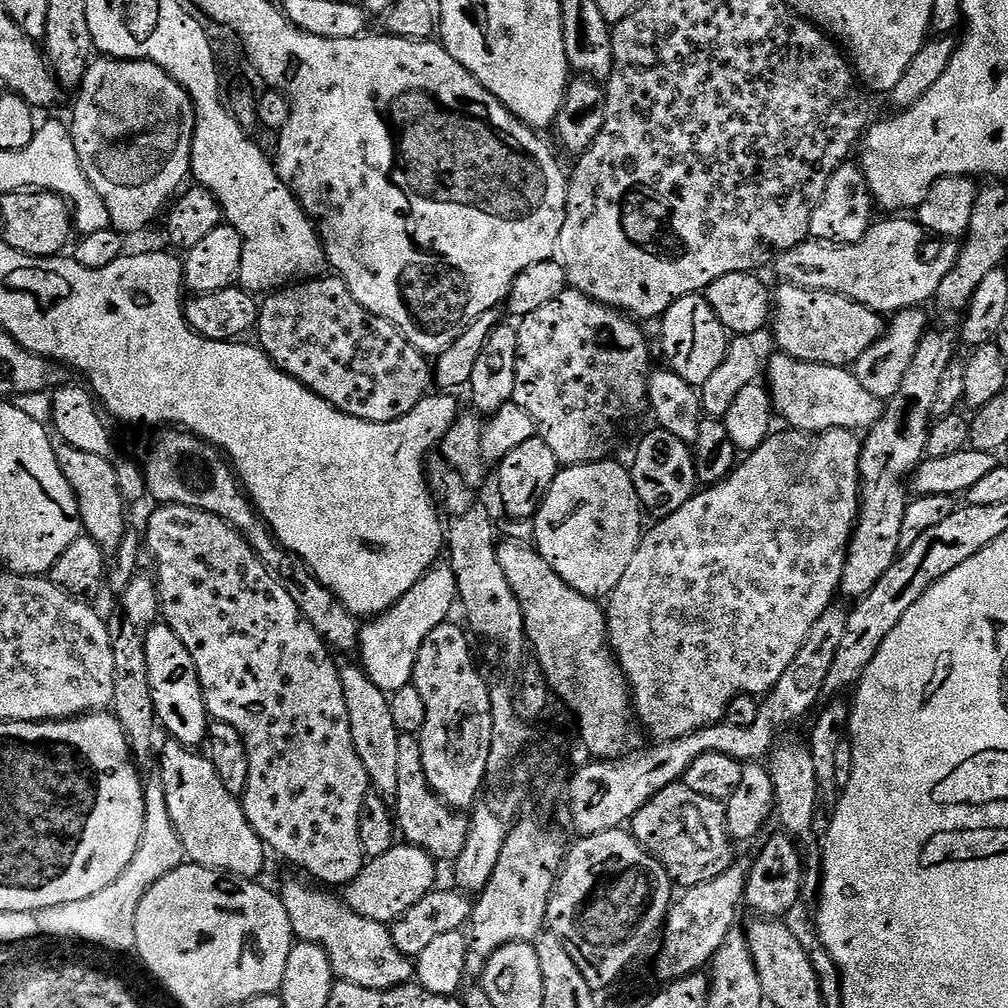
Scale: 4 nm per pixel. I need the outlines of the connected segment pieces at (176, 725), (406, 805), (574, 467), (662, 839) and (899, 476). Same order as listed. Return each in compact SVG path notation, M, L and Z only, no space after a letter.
M163 622L152 625L146 634L146 670L150 674L150 698L154 698L154 710L161 729L169 732L171 739L186 748L199 749L207 741L210 717L208 707L202 694L202 682L198 678L198 670L194 666L194 658L190 658L190 650L182 646L182 638L170 630L170 626Z
M401 735L398 742L398 790L394 797L394 819L399 835L407 843L426 850L437 862L456 861L466 846L469 817L449 808L428 784L422 766L420 742L415 735Z
M609 458L599 460L593 464L569 464L561 467L557 471L550 490L546 490L546 498L541 502L540 508L534 517L536 528L534 547L536 551L539 552L541 558L546 562L550 562L550 570L554 570L554 574L558 574L558 578L562 578L562 582L566 582L566 586L578 590L578 594L586 594L586 598L590 598L591 600L603 601L605 598L611 596L613 590L618 586L618 582L622 582L622 574L626 574L626 569L630 567L630 561L633 560L634 554L638 550L642 535L642 527L640 528L642 509L638 494L634 490L632 473L625 465L623 468L622 465L615 464L614 461L615 459Z
M677 782L666 786L630 821L630 831L634 839L653 858L667 868L673 881L687 890L710 878L718 878L729 866L728 856L734 847L728 834L728 814L725 805L714 798L694 794L690 786Z
M931 327L919 342L914 359L906 370L898 391L885 403L882 418L868 429L860 445L860 512L852 528L848 543L846 566L842 570L839 595L849 596L849 601L861 600L878 578L890 570L900 555L898 541L902 535L902 518L910 499L910 477L925 459L926 440L933 423L934 401L938 398L939 383L949 362L956 358L959 331L955 327Z

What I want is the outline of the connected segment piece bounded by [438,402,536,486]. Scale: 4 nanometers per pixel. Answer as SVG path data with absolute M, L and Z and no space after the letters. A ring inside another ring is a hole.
M511 402L504 404L496 412L491 413L487 418L480 414L461 414L450 426L444 439L438 445L438 452L444 455L444 460L449 464L449 469L454 470L465 485L476 486L488 476L488 468L495 469L514 446L521 446L522 442L536 436L536 424L516 404ZM456 468L456 470L454 469Z

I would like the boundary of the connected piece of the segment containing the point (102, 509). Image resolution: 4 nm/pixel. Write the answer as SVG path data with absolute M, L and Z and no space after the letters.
M61 443L56 448L56 461L64 477L68 479L73 495L76 496L81 529L100 545L105 553L115 553L126 531L124 525L126 501L118 486L116 464L109 457L86 454L86 450L78 450L66 443Z

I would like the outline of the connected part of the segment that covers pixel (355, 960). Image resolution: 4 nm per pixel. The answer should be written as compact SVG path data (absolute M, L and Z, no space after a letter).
M288 880L284 889L279 889L278 895L286 906L286 914L290 914L293 937L306 944L322 946L330 958L332 974L337 981L345 980L384 992L413 979L413 961L402 955L398 946L394 946L389 925L362 918L341 897L339 900L328 893L331 891L316 888L307 888L300 880Z

